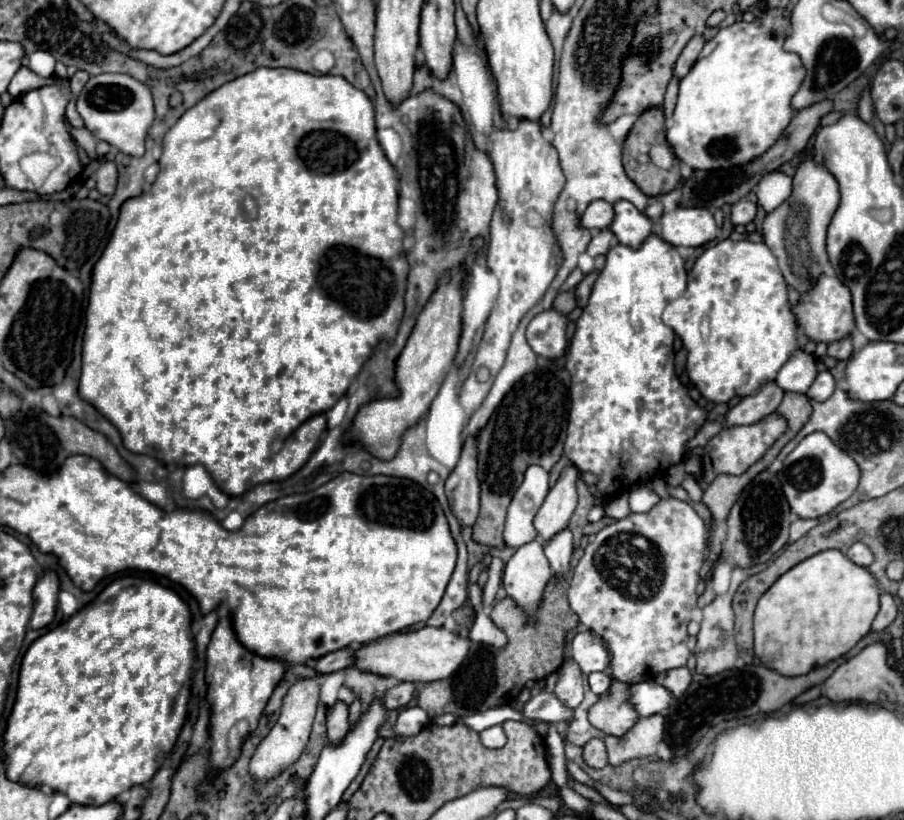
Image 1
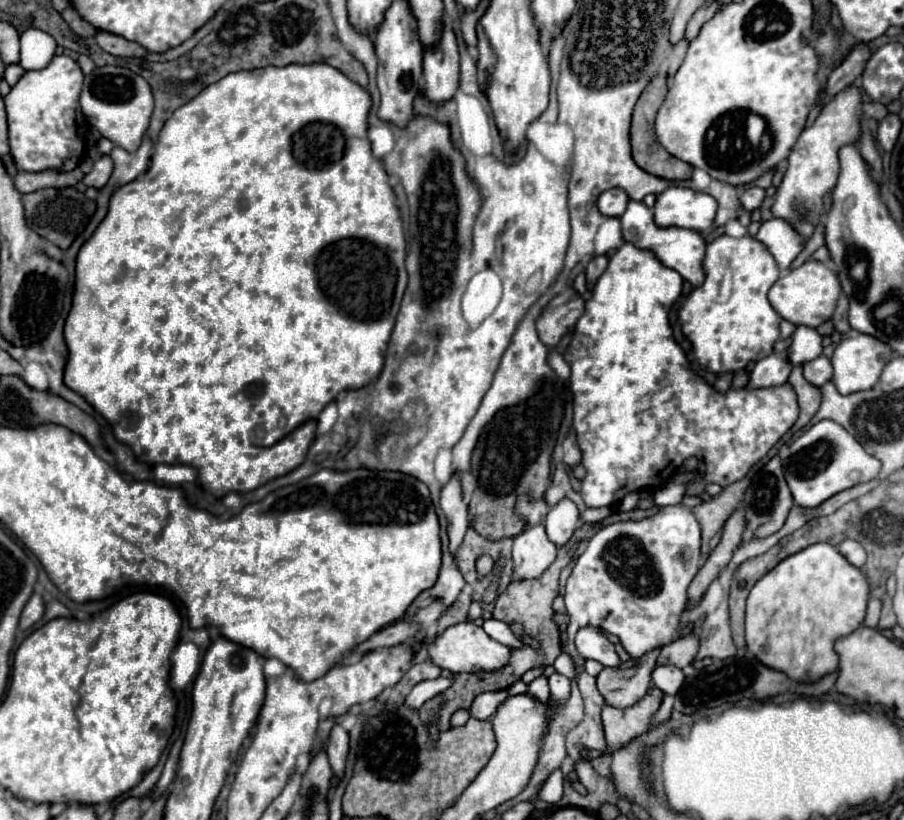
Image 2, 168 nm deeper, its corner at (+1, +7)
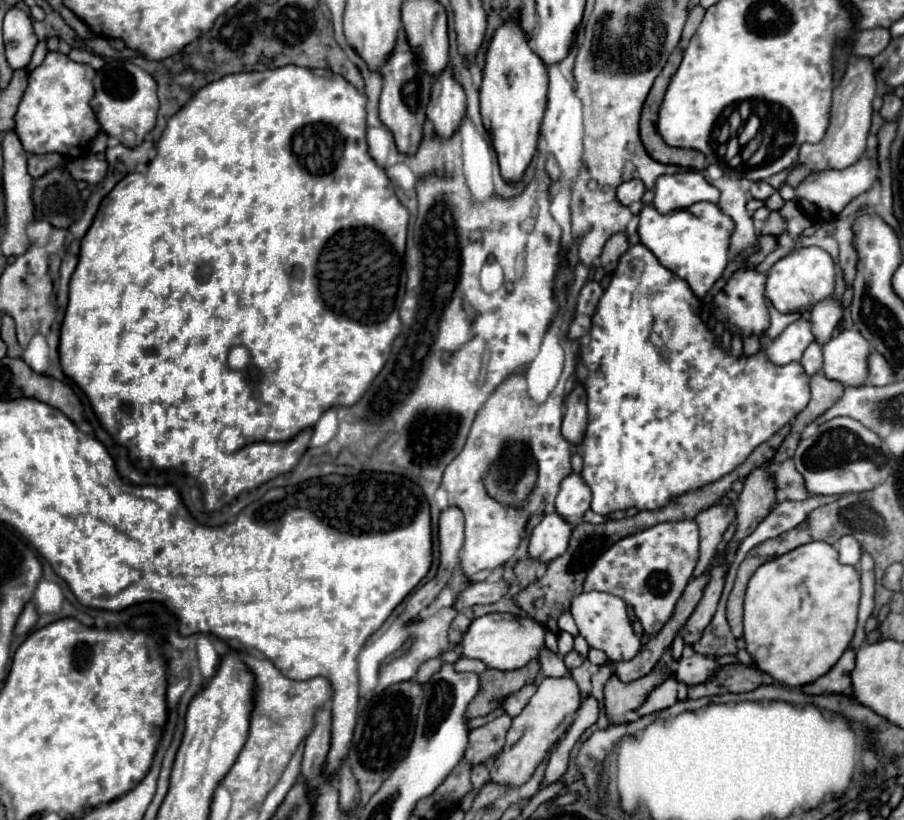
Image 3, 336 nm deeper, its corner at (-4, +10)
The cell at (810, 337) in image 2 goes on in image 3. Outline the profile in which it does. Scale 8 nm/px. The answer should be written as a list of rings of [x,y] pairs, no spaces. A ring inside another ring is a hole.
[[[833,296],[827,298],[827,302],[821,302],[819,306],[815,306],[811,310],[811,332],[815,336],[815,342],[819,344],[827,344],[831,340],[831,334],[837,326],[837,322],[843,316],[843,308],[841,302],[835,300]]]

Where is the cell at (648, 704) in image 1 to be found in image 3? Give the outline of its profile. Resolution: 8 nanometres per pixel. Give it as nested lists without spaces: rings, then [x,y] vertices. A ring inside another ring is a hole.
[[[685,654],[679,662],[677,662],[677,672],[675,678],[687,686],[691,684],[701,684],[711,676],[711,670],[717,668],[717,662],[701,656],[701,654]]]

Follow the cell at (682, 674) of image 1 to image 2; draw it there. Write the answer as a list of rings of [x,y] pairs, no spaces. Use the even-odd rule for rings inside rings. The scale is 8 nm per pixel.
[[[696,633],[684,635],[678,641],[672,641],[670,645],[662,647],[662,653],[658,657],[658,665],[676,665],[680,669],[684,669],[686,665],[690,665],[694,661],[698,653],[698,637]]]

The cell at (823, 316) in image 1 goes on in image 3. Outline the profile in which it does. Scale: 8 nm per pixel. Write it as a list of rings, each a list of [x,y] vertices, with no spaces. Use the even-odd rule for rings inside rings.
[[[801,248],[781,258],[767,276],[765,294],[779,312],[811,312],[811,308],[831,298],[835,288],[835,264],[821,248]]]

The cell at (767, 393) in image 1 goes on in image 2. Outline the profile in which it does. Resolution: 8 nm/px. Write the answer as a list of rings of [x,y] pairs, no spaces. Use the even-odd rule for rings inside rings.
[[[788,351],[784,353],[770,353],[768,357],[760,359],[752,373],[750,373],[750,387],[774,387],[774,385],[782,385],[786,383],[788,375],[792,371],[790,359],[788,359]]]

